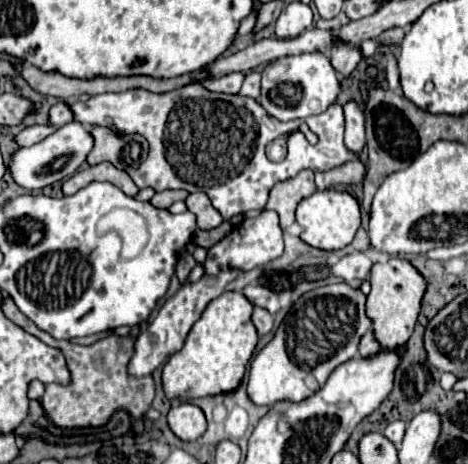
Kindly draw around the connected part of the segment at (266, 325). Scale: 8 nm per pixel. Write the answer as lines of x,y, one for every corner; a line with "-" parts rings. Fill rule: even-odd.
255,308
253,310
253,324
255,324
259,336
265,336
273,328
273,316
267,314
267,310
263,310
263,308

